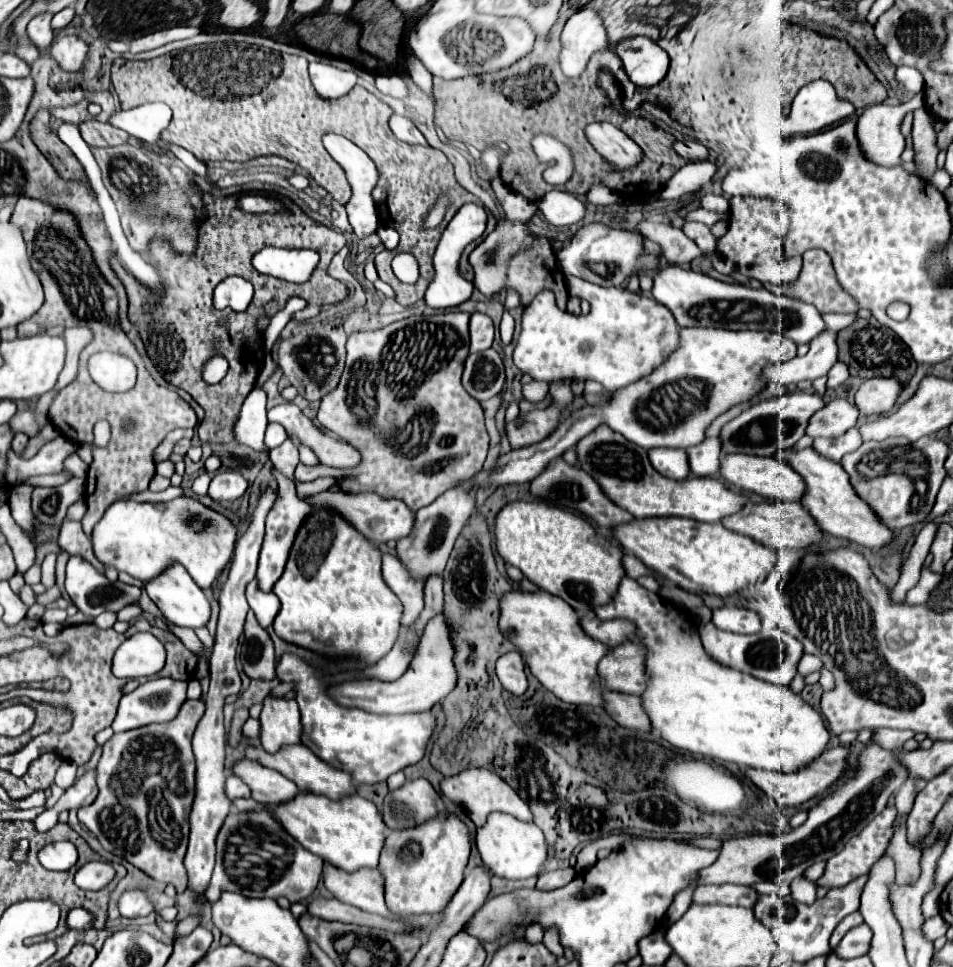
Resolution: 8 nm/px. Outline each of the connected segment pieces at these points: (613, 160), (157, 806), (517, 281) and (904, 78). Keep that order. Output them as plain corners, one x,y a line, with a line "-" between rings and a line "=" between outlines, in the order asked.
608,122
588,124
586,138
614,168
634,166
640,160
640,148
622,130
=
186,700
178,716
170,722
114,734
104,744
96,768
100,794
96,802
78,810
78,820
98,838
104,850
126,858
154,880
174,884
178,894
188,886
184,854
196,770
190,742
202,716
204,702
=
500,178
492,180
492,190
494,190
500,206
504,208
506,218
502,222
498,222
496,230
492,234
488,234
486,240
482,244
478,244
474,248
474,252
470,254
470,264
472,264
474,274
476,274
474,286
486,296
492,296
492,294
500,292
502,288
516,288
520,292
520,298
522,298
524,306
528,306
530,300
538,292
550,290
556,296
558,308
566,310
568,290
566,290
564,274
556,266
554,250
550,248
550,242
546,238
534,238
532,234
528,234
528,228
526,228
526,222
538,210
536,204
530,202
528,198
524,198
522,194
510,190
=
910,66
896,68
896,80
906,92
912,92
912,94
920,94
922,88
924,88
922,74
916,68
910,68

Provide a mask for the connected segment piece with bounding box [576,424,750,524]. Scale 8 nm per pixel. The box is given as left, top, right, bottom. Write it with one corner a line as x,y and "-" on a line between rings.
600,424
596,430
584,436
576,444
576,448
582,470
588,472
590,476
596,476
596,480
600,480
600,486
604,486
612,500
616,500
616,504
620,504
622,508
628,508
628,512
632,512
632,516
636,518
682,516
698,522
718,524
724,518
738,514
744,506
750,504
746,496
732,492
730,488
722,486
722,482
716,478
690,476
682,482
676,482
660,476
652,468
644,448
624,440
622,434
614,432
606,424

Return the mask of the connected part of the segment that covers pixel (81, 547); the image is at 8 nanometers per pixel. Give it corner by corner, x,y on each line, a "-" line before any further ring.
66,520
60,528
60,536
58,536
58,546
62,550
66,550
68,554
80,554
84,556
88,562
92,562
100,572
104,572
104,566
100,564
100,560
94,556
92,550
92,542
88,540
88,536
82,532
82,524
76,520

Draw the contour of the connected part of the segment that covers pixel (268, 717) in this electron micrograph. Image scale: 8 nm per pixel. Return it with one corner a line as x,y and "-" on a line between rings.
266,696
260,722
260,742
268,754
276,754
284,746
302,744
302,722
294,700

